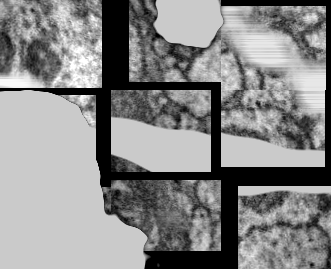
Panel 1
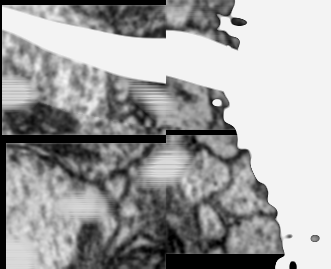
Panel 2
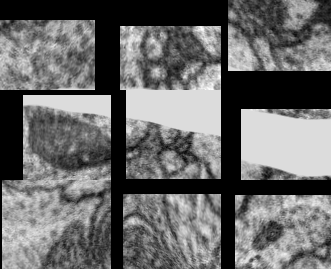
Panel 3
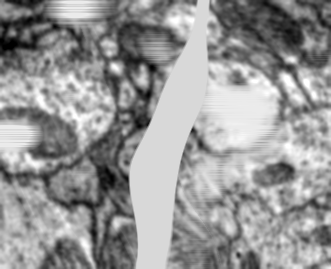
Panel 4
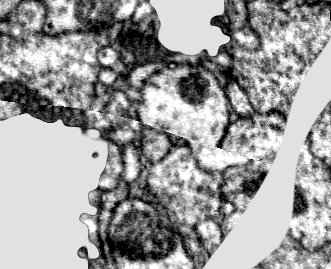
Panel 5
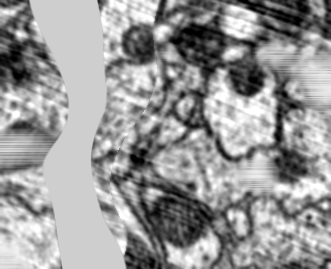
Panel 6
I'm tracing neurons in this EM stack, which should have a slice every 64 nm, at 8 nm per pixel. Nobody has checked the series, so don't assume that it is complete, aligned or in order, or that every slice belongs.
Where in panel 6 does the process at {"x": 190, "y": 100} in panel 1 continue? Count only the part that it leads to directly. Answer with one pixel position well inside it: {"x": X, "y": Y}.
{"x": 241, "y": 108}

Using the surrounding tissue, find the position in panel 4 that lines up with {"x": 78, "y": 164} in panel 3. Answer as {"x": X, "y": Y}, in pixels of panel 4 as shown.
{"x": 43, "y": 150}

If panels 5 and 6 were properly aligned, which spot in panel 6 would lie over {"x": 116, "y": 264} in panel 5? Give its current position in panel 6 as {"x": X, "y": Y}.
{"x": 160, "y": 247}

